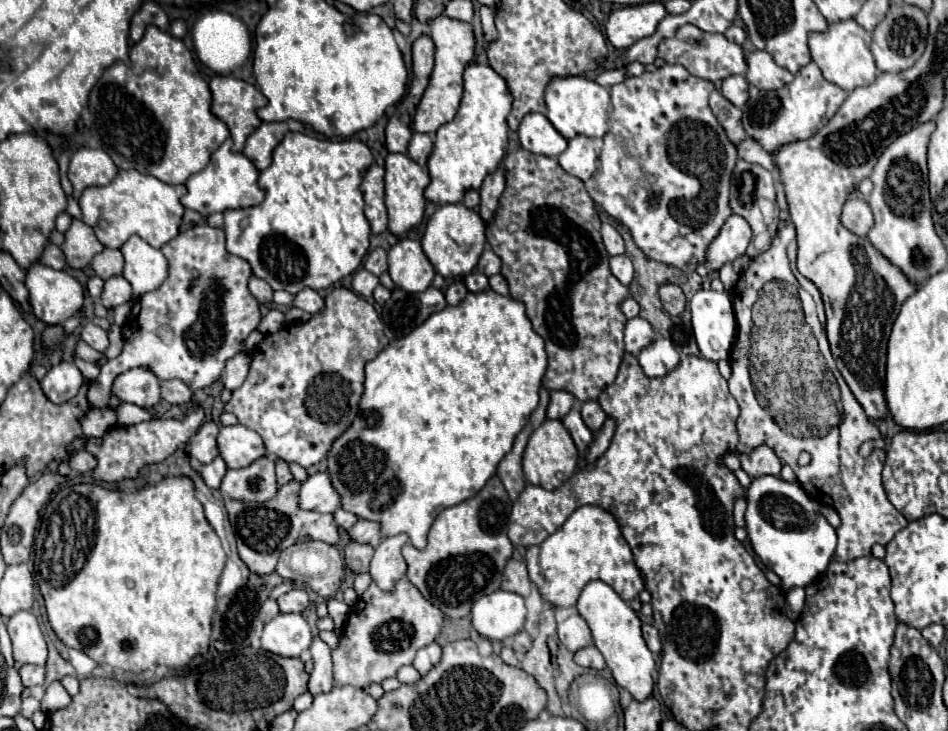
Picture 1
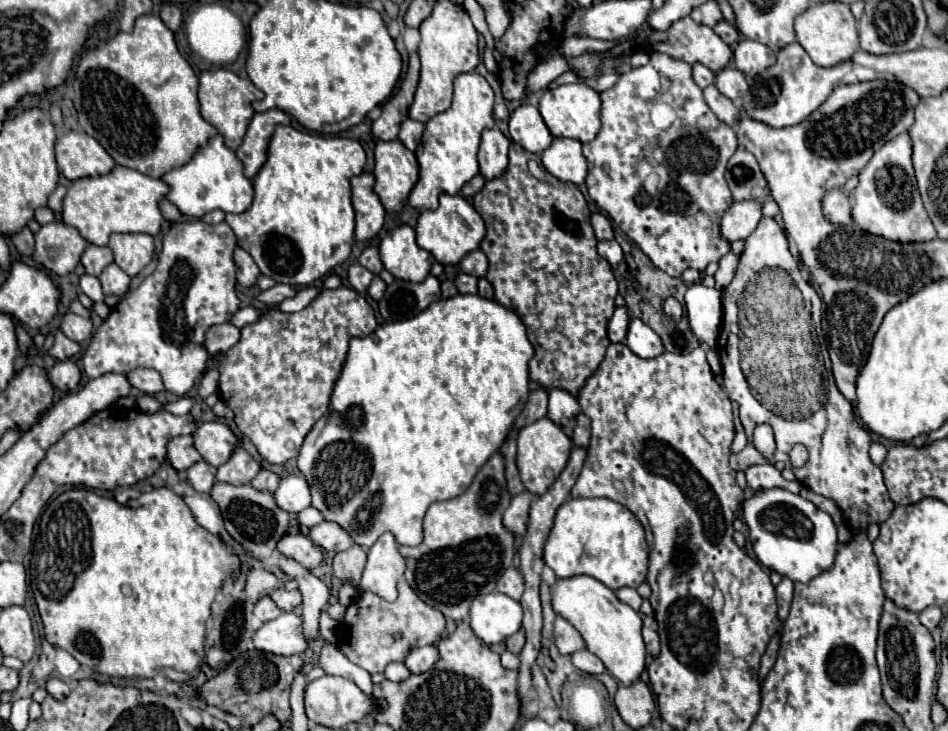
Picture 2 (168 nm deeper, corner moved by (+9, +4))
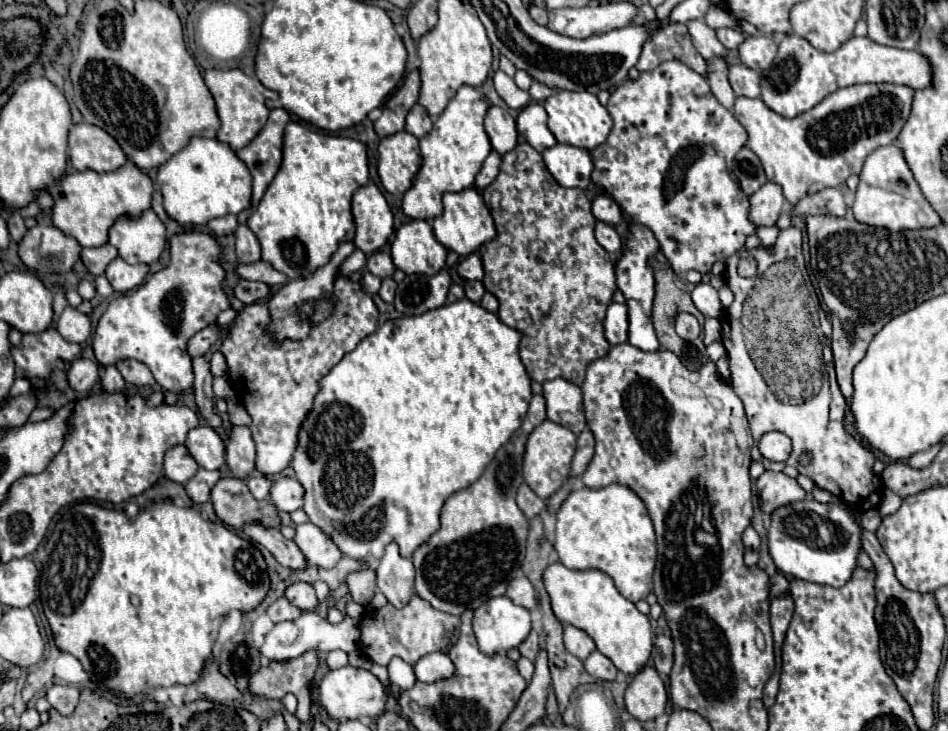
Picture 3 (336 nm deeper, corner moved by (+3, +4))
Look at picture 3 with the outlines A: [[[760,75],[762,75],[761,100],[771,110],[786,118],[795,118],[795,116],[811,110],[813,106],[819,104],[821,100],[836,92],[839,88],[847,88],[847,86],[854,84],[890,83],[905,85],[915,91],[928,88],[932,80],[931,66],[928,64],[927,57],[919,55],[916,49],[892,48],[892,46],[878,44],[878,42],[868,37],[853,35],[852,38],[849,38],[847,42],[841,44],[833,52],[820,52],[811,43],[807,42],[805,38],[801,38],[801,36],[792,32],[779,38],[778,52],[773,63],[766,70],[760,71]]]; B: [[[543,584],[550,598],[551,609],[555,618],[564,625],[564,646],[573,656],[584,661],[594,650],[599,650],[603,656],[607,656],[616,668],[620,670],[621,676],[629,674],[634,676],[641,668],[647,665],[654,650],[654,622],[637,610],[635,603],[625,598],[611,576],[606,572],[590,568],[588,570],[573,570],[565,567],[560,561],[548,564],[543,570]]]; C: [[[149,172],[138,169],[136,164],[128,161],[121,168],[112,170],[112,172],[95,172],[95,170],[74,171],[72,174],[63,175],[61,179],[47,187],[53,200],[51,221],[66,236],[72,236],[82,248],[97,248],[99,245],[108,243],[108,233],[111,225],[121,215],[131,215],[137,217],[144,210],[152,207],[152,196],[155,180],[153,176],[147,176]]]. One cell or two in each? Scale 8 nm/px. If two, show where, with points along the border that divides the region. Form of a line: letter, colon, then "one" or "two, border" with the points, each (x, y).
A: one
B: two, border (564, 625), (570, 623), (582, 629), (594, 642), (596, 649)
C: one

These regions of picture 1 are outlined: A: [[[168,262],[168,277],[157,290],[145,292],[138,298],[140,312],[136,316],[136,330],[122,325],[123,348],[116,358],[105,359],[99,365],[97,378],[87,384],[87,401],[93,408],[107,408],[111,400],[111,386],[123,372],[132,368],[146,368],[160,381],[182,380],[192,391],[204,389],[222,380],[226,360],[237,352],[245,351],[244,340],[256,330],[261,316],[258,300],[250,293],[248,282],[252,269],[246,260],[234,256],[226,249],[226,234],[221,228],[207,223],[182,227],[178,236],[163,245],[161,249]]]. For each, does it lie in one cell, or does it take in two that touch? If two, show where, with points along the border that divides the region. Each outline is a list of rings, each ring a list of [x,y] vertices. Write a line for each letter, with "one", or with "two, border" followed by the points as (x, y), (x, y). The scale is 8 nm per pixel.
A: one

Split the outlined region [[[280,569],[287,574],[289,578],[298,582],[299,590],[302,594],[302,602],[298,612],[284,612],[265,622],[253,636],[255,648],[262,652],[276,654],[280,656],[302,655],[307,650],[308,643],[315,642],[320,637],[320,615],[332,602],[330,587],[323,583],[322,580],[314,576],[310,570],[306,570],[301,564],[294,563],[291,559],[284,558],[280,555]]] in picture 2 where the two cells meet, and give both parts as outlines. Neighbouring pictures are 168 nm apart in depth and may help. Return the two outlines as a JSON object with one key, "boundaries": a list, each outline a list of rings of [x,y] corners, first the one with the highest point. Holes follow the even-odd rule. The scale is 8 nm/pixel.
{"boundaries":[[[[280,555],[280,569],[289,578],[298,582],[302,594],[299,615],[302,620],[302,635],[308,643],[315,642],[320,637],[320,615],[332,602],[330,587],[306,570],[301,564],[294,563],[291,559]]],[[[284,612],[265,622],[253,636],[255,648],[280,656],[302,655],[307,650],[308,640],[302,635],[302,620],[299,612]]]]}

